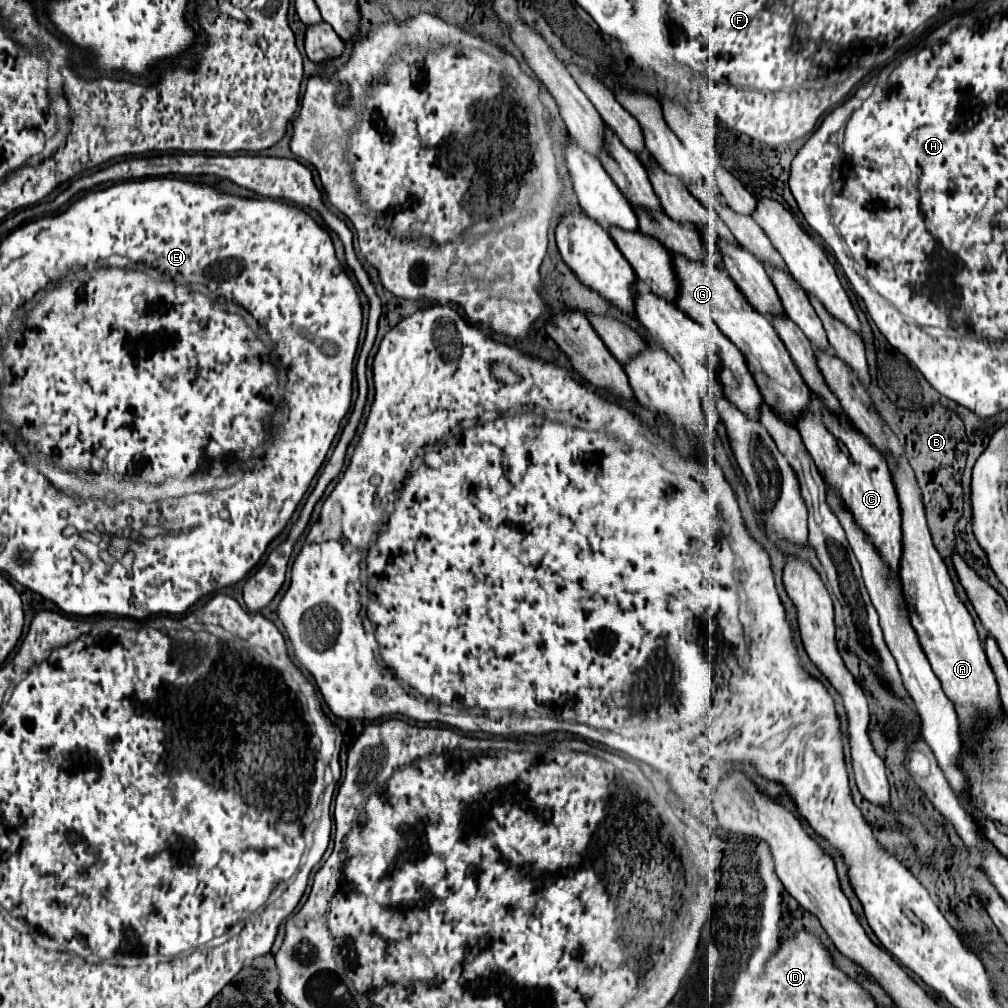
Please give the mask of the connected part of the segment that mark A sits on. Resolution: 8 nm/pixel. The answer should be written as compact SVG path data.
M900 459L894 469L896 471L892 471L892 479L896 483L900 499L904 531L904 555L900 561L900 575L904 581L904 595L910 605L910 621L914 631L918 633L920 645L932 665L932 671L942 681L944 693L956 705L960 735L968 739L978 717L994 717L1000 713L1002 703L998 699L998 683L980 645L974 619L964 607L964 603L958 599L948 569L932 543L924 517L924 507L906 473L906 461Z

